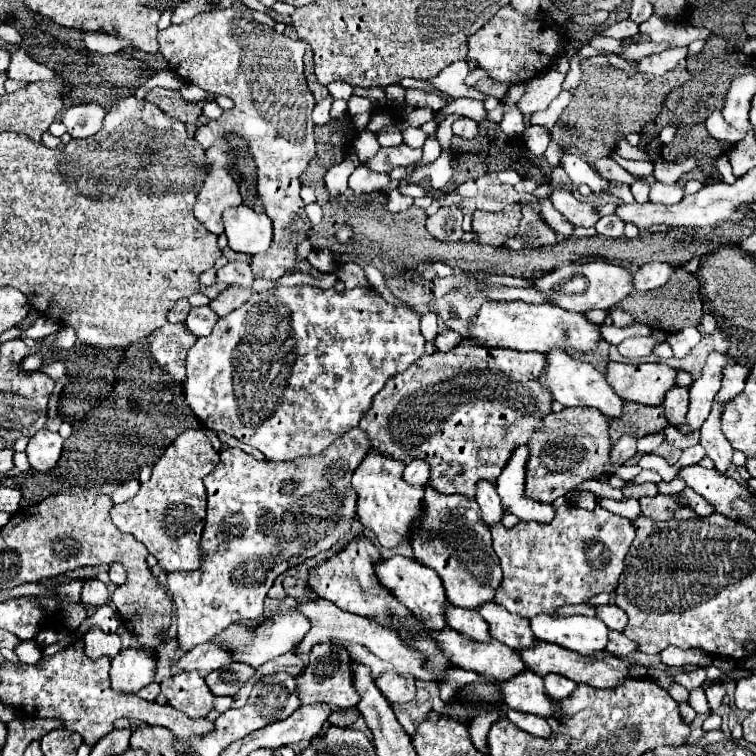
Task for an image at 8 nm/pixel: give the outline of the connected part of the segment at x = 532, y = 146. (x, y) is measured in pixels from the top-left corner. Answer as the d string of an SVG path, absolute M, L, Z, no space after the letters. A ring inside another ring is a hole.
M534 124L526 126L522 138L524 138L526 148L536 156L544 156L546 148L550 144L550 132L544 126L534 126Z

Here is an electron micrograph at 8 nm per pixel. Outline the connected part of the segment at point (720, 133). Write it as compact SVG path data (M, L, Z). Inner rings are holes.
M720 110L712 112L712 114L706 118L704 128L708 130L708 134L710 134L712 138L716 138L716 140L720 140L720 142L736 144L738 140L742 140L742 138L744 138L744 132L736 130L732 124L728 124L728 122L724 120L724 116L722 116L722 112L720 112Z

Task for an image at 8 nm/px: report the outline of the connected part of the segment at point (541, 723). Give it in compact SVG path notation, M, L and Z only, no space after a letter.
M508 710L506 712L508 720L514 722L518 728L534 734L534 736L542 736L542 738L548 738L552 734L552 728L548 724L546 718L542 716L536 716L536 714L528 714L528 712L516 712L516 710Z

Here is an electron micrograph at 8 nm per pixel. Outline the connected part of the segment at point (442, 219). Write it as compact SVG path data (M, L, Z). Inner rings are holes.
M440 208L436 214L428 216L426 230L444 242L458 242L464 234L462 230L462 212L458 208Z

